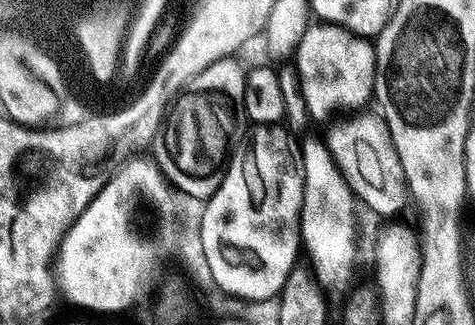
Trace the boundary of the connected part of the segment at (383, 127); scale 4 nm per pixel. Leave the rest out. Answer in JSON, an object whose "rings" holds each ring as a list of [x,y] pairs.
{"rings":[[[375,113],[366,114],[349,117],[345,119],[348,121],[340,124],[335,123],[326,137],[326,145],[355,197],[380,216],[394,216],[406,206],[408,208],[411,201],[404,166],[400,165],[399,152],[394,148],[386,120]]]}

